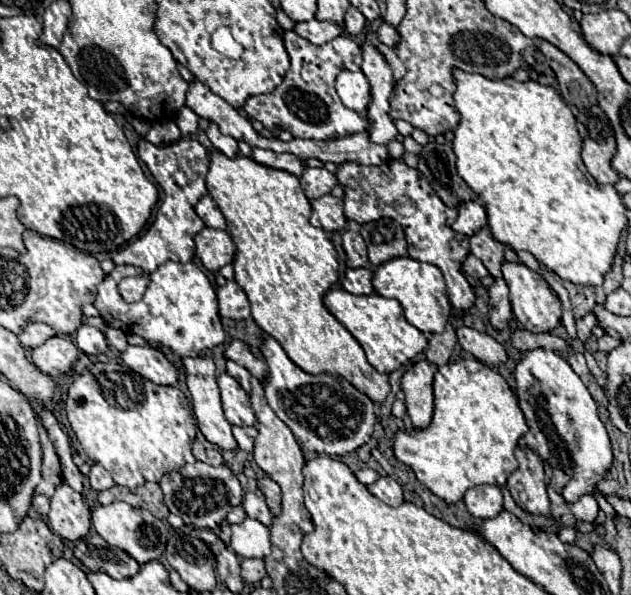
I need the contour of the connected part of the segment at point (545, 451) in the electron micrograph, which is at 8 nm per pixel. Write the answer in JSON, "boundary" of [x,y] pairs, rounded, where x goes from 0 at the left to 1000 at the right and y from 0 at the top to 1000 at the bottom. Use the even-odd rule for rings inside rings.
{"boundary":[[[845,587],[829,597],[829,603],[816,617],[816,640],[819,640],[819,671],[823,684],[832,697],[838,724],[823,738],[826,755],[845,758],[854,771],[873,782],[873,788],[892,788],[902,798],[902,812],[892,822],[892,835],[902,845],[918,842],[924,832],[940,832],[949,808],[962,802],[962,792],[971,782],[971,761],[968,761],[968,741],[962,731],[959,714],[952,711],[946,697],[946,677],[940,674],[937,661],[918,637],[918,630],[902,617],[902,610],[886,600],[880,590],[867,587]]]}

